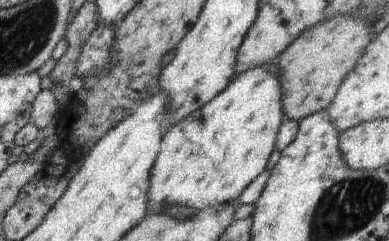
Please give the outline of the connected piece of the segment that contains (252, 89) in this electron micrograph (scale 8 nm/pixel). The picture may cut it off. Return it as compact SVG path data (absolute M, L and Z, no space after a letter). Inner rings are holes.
M268 65L237 74L237 78L211 102L173 125L160 140L160 149L150 170L147 215L162 212L167 206L189 207L203 211L237 201L251 181L261 174L276 148L280 126L285 120L278 78L265 70Z

